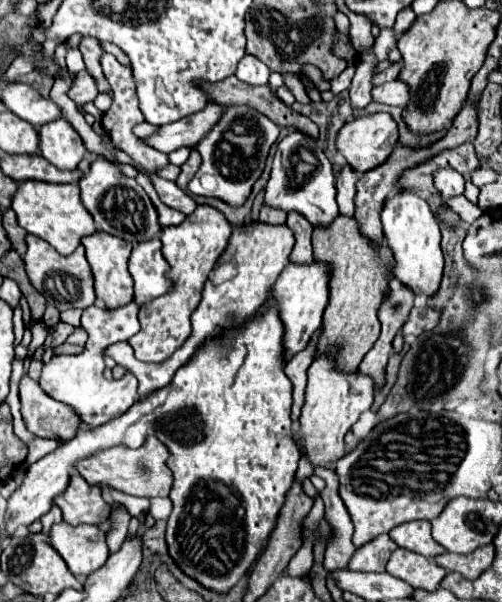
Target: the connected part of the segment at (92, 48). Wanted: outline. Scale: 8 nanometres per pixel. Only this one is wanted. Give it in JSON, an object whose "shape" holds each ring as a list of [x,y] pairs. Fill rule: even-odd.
{"shape":[[[82,39],[78,49],[84,55],[86,71],[90,71],[90,75],[94,75],[98,79],[98,89],[108,91],[110,85],[108,85],[108,81],[104,81],[104,73],[102,73],[102,65],[100,65],[100,57],[104,55],[104,49],[102,49],[100,41],[98,39]]]}

